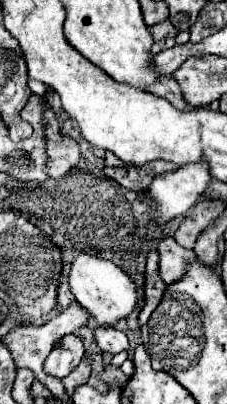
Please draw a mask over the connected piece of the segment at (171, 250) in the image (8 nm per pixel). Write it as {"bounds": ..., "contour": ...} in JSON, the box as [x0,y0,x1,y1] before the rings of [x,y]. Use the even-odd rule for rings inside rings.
{"bounds":[159,238,197,284],"contour":[[[163,238],[159,242],[159,254],[161,254],[159,276],[163,278],[165,284],[173,284],[175,280],[181,280],[185,276],[185,266],[197,260],[193,250],[181,248],[173,238]]]}

